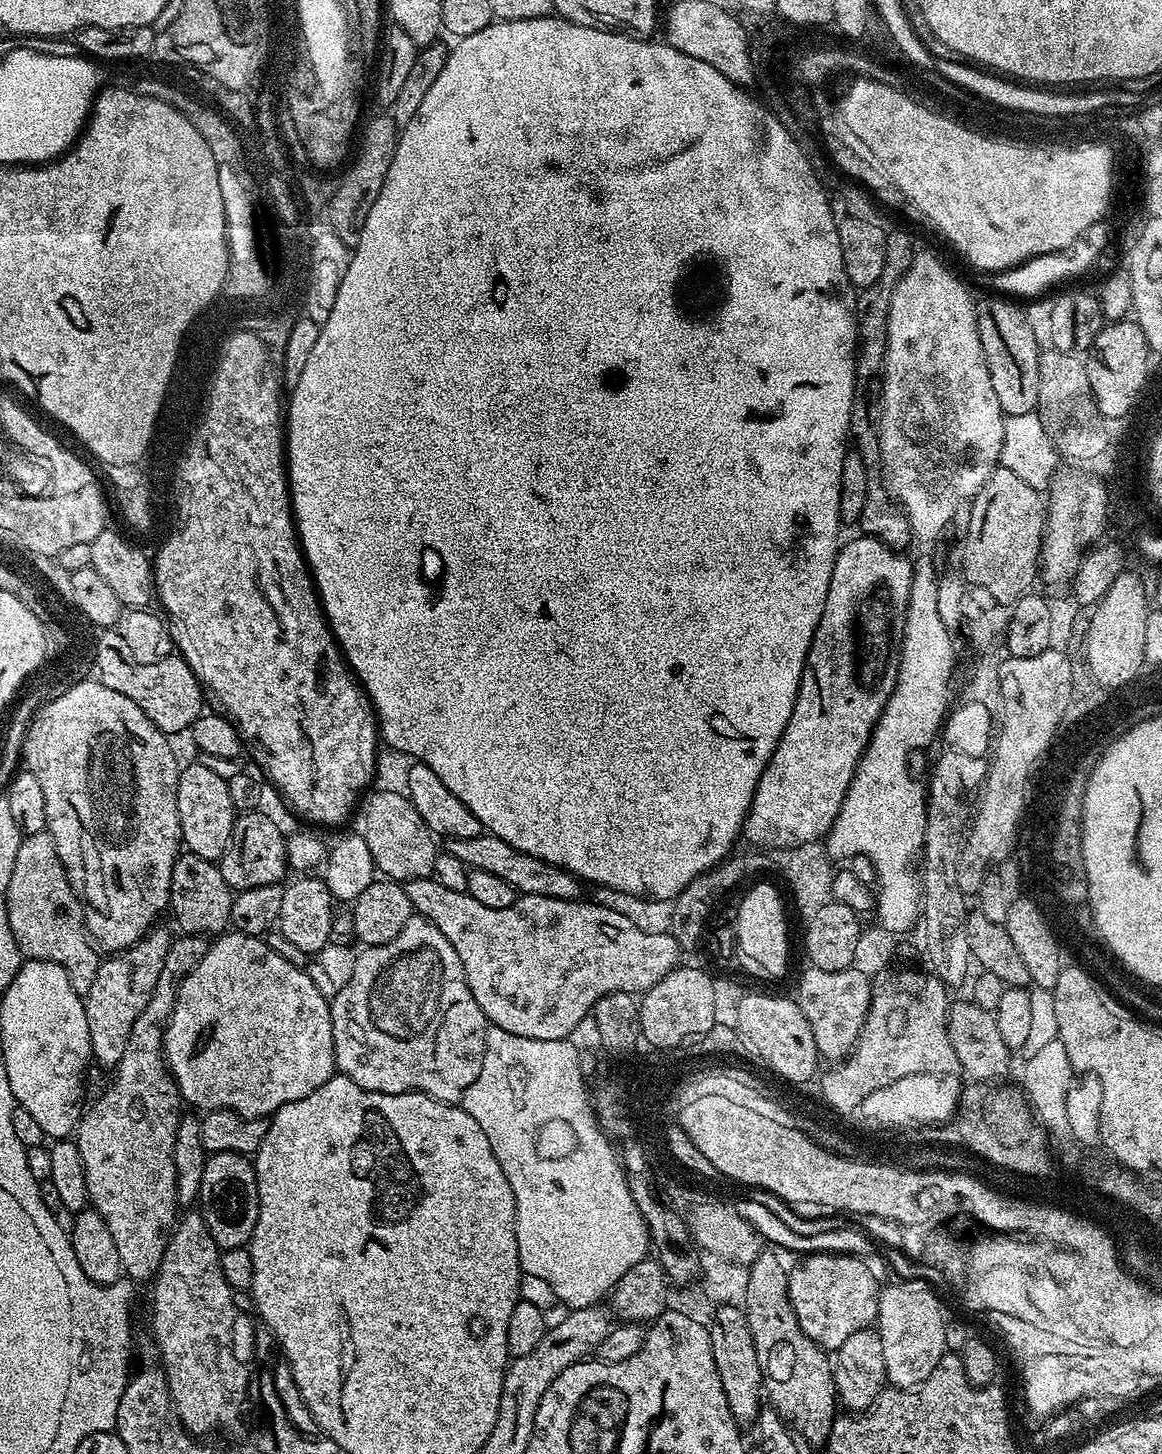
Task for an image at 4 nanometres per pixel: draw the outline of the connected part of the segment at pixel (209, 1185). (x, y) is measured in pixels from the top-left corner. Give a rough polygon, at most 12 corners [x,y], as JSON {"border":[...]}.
{"border":[[213,1152],[198,1211],[218,1248],[243,1248],[258,1222],[255,1163]]}

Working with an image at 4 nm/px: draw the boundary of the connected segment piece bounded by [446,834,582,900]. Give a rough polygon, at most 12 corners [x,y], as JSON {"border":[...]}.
{"border":[[491,834],[448,840],[469,870],[517,893],[581,899],[582,882]]}

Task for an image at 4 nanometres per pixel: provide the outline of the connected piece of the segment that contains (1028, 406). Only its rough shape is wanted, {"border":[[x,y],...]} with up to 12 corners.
{"border":[[977,303],[998,406],[1030,414],[1040,346],[1017,303]]}

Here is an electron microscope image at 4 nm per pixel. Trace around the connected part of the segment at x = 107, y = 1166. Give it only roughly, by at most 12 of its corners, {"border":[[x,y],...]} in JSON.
{"border":[[180,934],[112,1085],[74,1133],[123,1275],[155,1277],[178,1220],[182,1101],[164,1059]]}

